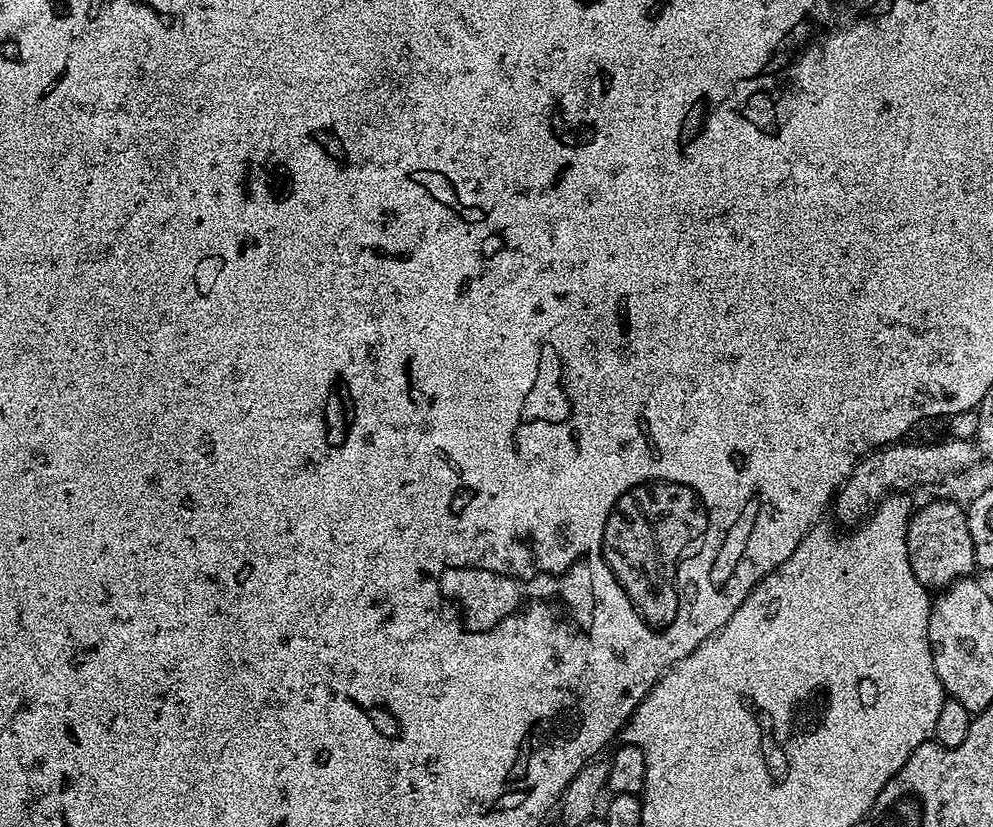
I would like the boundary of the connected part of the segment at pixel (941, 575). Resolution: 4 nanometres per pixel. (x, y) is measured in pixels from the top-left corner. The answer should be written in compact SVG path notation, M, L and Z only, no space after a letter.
M933 498L916 513L907 517L908 557L914 578L929 590L943 590L955 580L963 580L973 575L976 568L974 542L970 542L968 513L952 500Z

